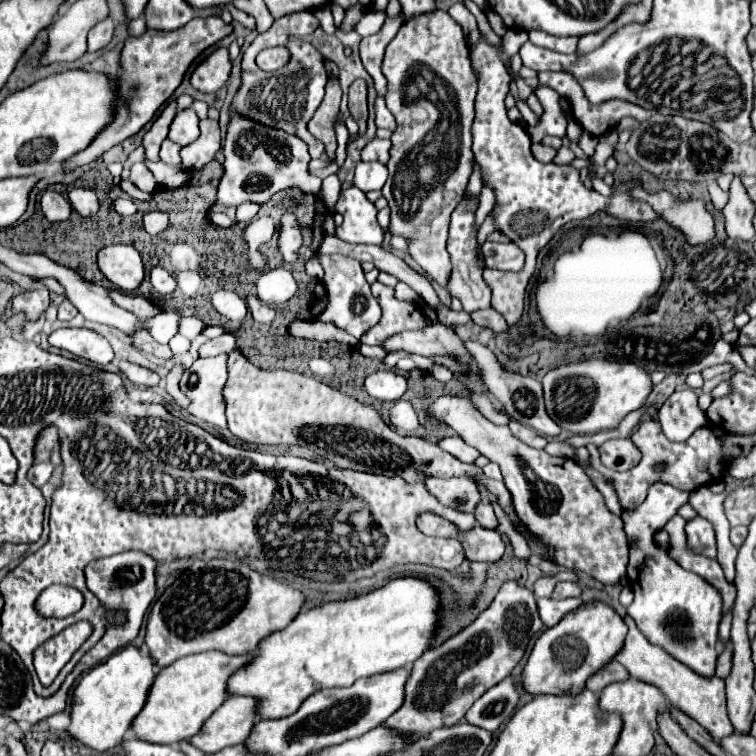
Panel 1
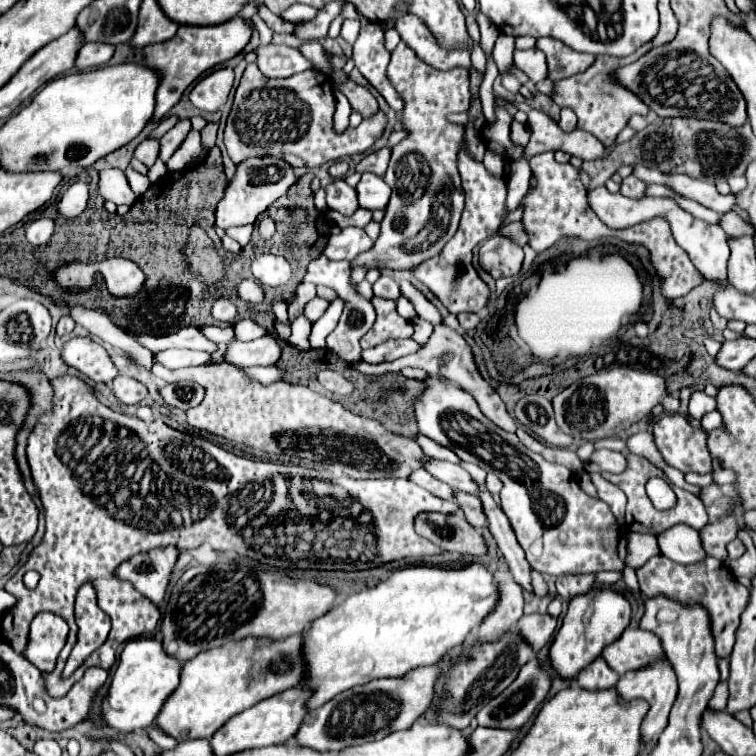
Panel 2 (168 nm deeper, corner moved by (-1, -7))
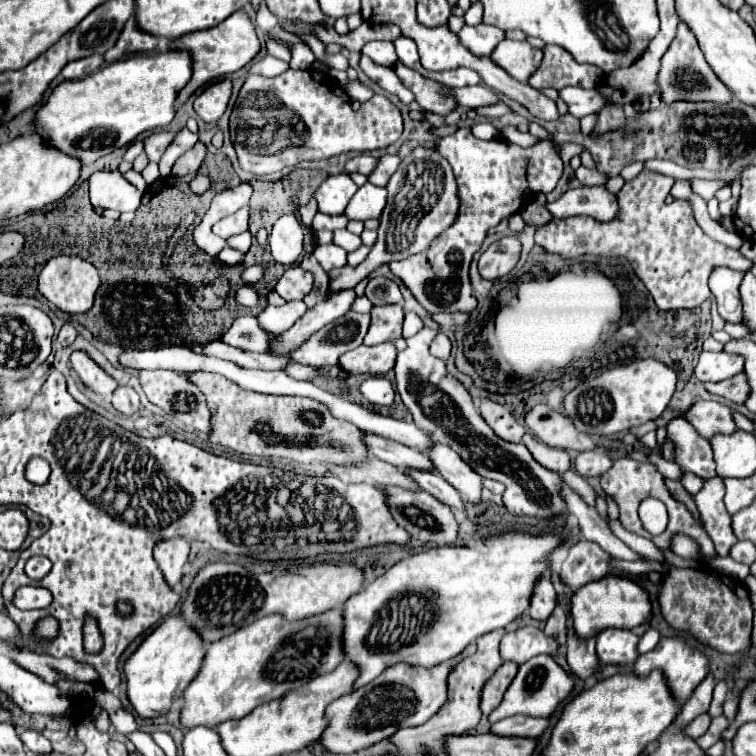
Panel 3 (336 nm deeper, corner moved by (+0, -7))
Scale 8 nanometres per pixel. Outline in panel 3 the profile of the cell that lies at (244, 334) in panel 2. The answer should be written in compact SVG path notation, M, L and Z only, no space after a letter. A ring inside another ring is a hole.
M288 301L282 307L272 307L268 305L260 315L258 323L266 333L284 333L288 331L298 317L306 313L306 303L304 301Z

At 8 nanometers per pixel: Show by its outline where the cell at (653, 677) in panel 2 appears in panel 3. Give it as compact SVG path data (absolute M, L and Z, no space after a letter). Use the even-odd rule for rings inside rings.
M664 637L662 643L660 643L654 651L648 651L648 653L644 653L644 655L640 655L640 657L636 659L632 673L638 675L638 677L646 677L646 675L650 675L654 669L662 671L662 673L664 673L664 679L666 679L666 685L670 687L672 697L674 697L676 701L682 701L682 703L684 703L684 701L692 695L694 687L706 677L708 667L710 667L710 665L708 665L708 659L706 659L700 651L686 647L686 643L682 643L680 639Z

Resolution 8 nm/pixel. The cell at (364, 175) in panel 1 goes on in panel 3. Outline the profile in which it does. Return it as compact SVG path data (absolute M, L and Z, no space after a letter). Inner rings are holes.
M366 181L356 191L352 201L348 203L346 217L348 219L358 219L358 221L368 221L368 219L380 217L384 205L386 205L386 189Z

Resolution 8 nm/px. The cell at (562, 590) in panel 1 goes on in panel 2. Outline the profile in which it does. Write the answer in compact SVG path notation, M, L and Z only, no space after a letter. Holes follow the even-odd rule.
M563 575L557 579L557 593L561 599L573 599L587 593L595 585L595 575Z

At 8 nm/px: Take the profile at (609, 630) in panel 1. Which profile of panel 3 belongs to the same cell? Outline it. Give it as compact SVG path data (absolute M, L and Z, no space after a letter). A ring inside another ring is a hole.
M606 575L604 579L586 583L572 595L572 607L570 607L572 627L578 639L586 641L596 637L604 629L634 629L650 619L650 601L648 593L638 587L634 581L630 581L626 575Z

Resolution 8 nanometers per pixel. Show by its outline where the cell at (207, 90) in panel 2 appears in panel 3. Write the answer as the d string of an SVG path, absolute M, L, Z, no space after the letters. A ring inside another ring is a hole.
M230 79L216 81L216 83L208 85L194 99L194 111L198 113L198 117L202 121L216 123L224 115L224 111L226 111L226 105L230 101L230 93L232 93L232 81Z

